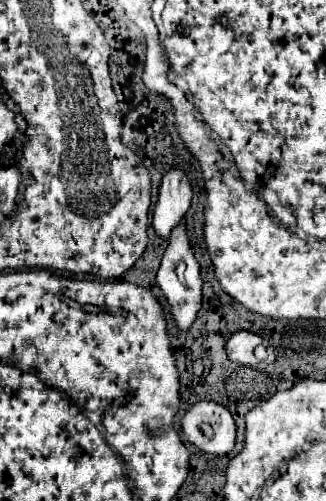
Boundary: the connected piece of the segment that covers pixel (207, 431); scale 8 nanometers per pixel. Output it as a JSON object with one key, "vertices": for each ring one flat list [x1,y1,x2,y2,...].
{"vertices":[[208,400,192,404,180,418,180,428,186,440,202,452,224,456,234,448,234,418,222,404]]}

